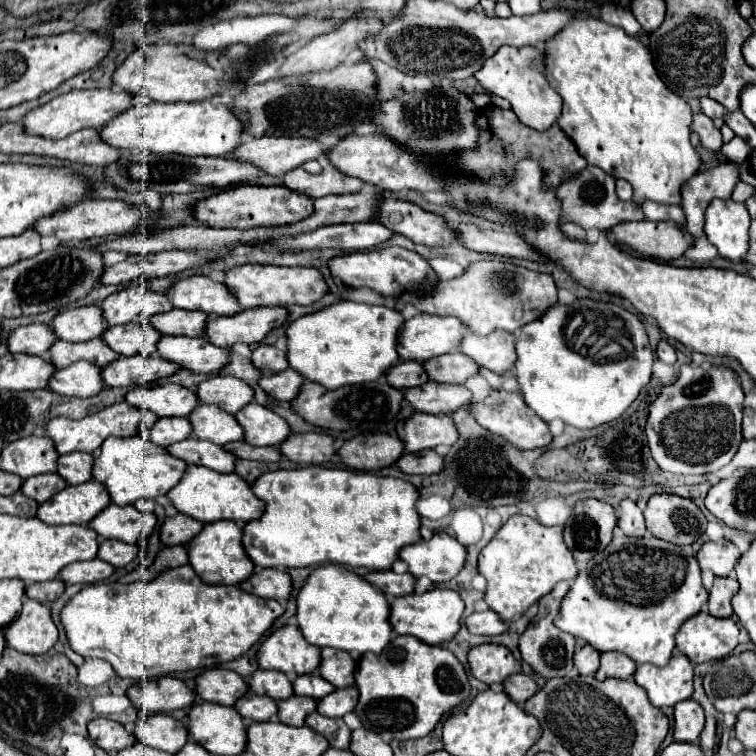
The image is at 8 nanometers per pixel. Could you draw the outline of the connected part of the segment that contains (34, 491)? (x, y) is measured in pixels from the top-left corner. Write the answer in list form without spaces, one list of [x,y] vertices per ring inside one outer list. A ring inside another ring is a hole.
[[[38,474],[38,476],[32,476],[32,478],[24,480],[20,490],[28,498],[34,498],[36,502],[42,504],[64,488],[66,488],[66,480],[62,480],[62,476],[58,476],[58,474]]]

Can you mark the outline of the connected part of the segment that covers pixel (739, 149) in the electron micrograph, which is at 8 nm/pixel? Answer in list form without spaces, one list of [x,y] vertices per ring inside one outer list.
[[[734,136],[734,138],[732,138],[728,144],[724,144],[724,148],[720,150],[722,156],[726,156],[726,158],[730,158],[730,160],[734,160],[734,162],[738,162],[738,160],[744,162],[750,152],[752,152],[750,146],[748,146],[742,138],[738,138],[738,136]]]

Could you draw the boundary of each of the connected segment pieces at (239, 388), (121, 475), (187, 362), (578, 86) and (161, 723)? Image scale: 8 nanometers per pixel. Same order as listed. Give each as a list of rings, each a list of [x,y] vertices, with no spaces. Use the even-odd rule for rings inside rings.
[[[214,376],[198,386],[198,398],[204,404],[218,404],[222,410],[236,414],[254,400],[254,390],[234,376]]]
[[[140,434],[130,436],[130,438],[106,438],[92,470],[94,480],[102,482],[108,488],[112,502],[118,506],[134,504],[140,498],[154,500],[156,496],[170,492],[170,488],[178,484],[184,472],[186,472],[184,460],[170,456],[166,448],[152,444]]]
[[[162,336],[162,340],[158,342],[158,354],[164,360],[204,374],[214,374],[222,370],[226,366],[226,360],[230,360],[230,352],[230,348],[218,348],[206,338]]]
[[[592,16],[576,18],[560,34],[546,42],[546,78],[564,100],[558,126],[566,132],[566,136],[570,136],[570,140],[574,140],[574,146],[588,164],[602,168],[614,178],[628,180],[634,188],[632,200],[638,206],[646,200],[680,206],[682,186],[698,174],[702,164],[698,152],[690,144],[692,110],[686,100],[674,96],[674,92],[662,84],[652,64],[650,50],[638,38],[628,36],[622,28],[610,26]]]
[[[150,714],[138,722],[136,738],[152,748],[176,754],[188,742],[188,730],[170,714]]]

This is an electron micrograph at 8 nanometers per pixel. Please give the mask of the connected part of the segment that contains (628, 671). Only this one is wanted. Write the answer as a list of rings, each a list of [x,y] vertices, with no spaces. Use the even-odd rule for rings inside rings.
[[[606,652],[600,658],[600,668],[598,668],[596,678],[598,680],[606,680],[606,678],[626,680],[634,674],[634,668],[636,668],[636,664],[628,656],[622,656],[618,652]]]

